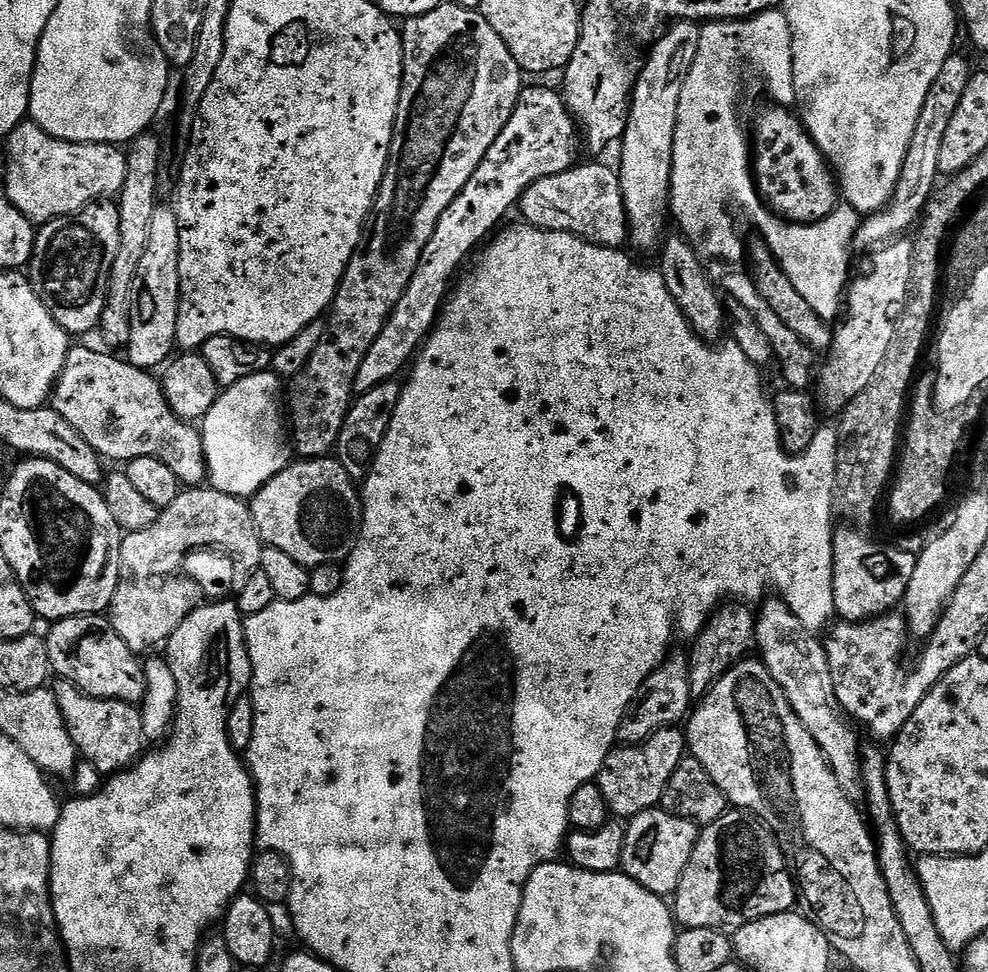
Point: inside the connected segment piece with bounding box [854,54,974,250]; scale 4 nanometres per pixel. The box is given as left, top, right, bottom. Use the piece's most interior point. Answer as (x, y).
(919, 179)

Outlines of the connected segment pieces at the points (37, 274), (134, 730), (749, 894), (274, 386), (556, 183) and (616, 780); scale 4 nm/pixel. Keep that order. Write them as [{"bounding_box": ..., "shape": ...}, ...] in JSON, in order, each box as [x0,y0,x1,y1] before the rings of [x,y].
[{"bounding_box":[26,198,120,338],"shape":[[[101,198],[94,204],[88,204],[81,212],[75,212],[73,216],[59,216],[43,225],[37,231],[36,245],[32,251],[32,263],[27,265],[26,275],[31,280],[34,290],[38,294],[38,298],[42,298],[42,302],[52,312],[54,322],[58,322],[58,326],[62,326],[62,330],[66,330],[69,337],[76,338],[76,336],[84,336],[87,332],[96,332],[100,326],[100,319],[104,313],[104,307],[108,301],[108,283],[110,282],[110,274],[114,266],[114,258],[118,258],[118,210],[120,209],[119,203],[113,202],[108,198]]]},{"bounding_box":[54,679,146,778],"shape":[[[57,679],[55,683],[54,691],[58,698],[58,708],[66,718],[66,728],[74,738],[77,753],[85,761],[93,763],[104,778],[133,767],[146,751],[139,707],[122,700],[96,698],[74,686],[69,680]]]},{"bounding_box":[674,810,798,930],"shape":[[[730,810],[722,814],[718,822],[703,825],[694,846],[694,854],[690,854],[690,862],[682,874],[682,882],[674,893],[674,919],[681,929],[737,930],[756,919],[791,912],[797,907],[795,904],[798,904],[798,884],[784,849],[776,841],[776,835],[751,812]]]},{"bounding_box":[202,370,294,498],"shape":[[[272,370],[259,372],[258,374],[250,374],[246,378],[239,380],[237,384],[227,385],[214,402],[214,406],[210,410],[210,414],[206,414],[204,416],[202,421],[202,435],[204,438],[204,457],[208,463],[208,474],[206,480],[211,487],[216,489],[216,491],[221,492],[222,494],[230,494],[231,496],[251,498],[256,495],[258,490],[262,490],[262,486],[266,482],[270,482],[270,478],[274,478],[281,470],[288,467],[290,461],[293,459],[294,448],[290,443],[290,428],[286,423],[286,408],[282,403],[282,396],[280,400],[280,383],[282,383],[281,377]]]},{"bounding_box":[518,162,628,248],"shape":[[[580,162],[567,172],[534,182],[520,197],[518,212],[524,215],[521,216],[523,223],[533,228],[543,228],[545,232],[570,232],[606,248],[620,248],[628,240],[628,219],[620,178],[615,167],[607,168],[604,164]]]},{"bounding_box":[598,726,688,818],"shape":[[[680,726],[658,730],[641,744],[613,747],[598,777],[600,793],[608,803],[609,813],[616,818],[631,818],[657,807],[666,794],[670,774],[678,770],[678,762],[684,760],[687,752],[688,738]]]}]

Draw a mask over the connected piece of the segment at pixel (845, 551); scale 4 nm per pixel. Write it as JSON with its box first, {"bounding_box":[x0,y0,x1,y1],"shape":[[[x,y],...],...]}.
{"bounding_box":[832,528,917,624],"shape":[[[840,528],[835,529],[832,537],[832,577],[834,578],[834,606],[836,607],[836,616],[841,621],[850,624],[860,624],[863,620],[873,620],[879,616],[889,615],[893,610],[899,609],[904,603],[904,595],[906,590],[910,586],[910,578],[914,578],[914,566],[916,565],[917,553],[903,552],[900,548],[891,548],[888,544],[879,544],[876,540],[867,540],[860,532],[855,532],[852,528]]]}

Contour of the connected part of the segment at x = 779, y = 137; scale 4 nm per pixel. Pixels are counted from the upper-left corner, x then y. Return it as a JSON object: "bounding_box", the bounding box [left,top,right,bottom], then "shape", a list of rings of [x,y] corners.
{"bounding_box":[754,106,838,224],"shape":[[[784,106],[764,108],[756,116],[756,136],[754,132],[754,175],[756,187],[767,207],[777,217],[791,220],[794,224],[813,224],[825,220],[838,207],[838,181],[824,159],[820,147],[812,140],[812,135],[804,128],[804,121],[795,111]]]}

